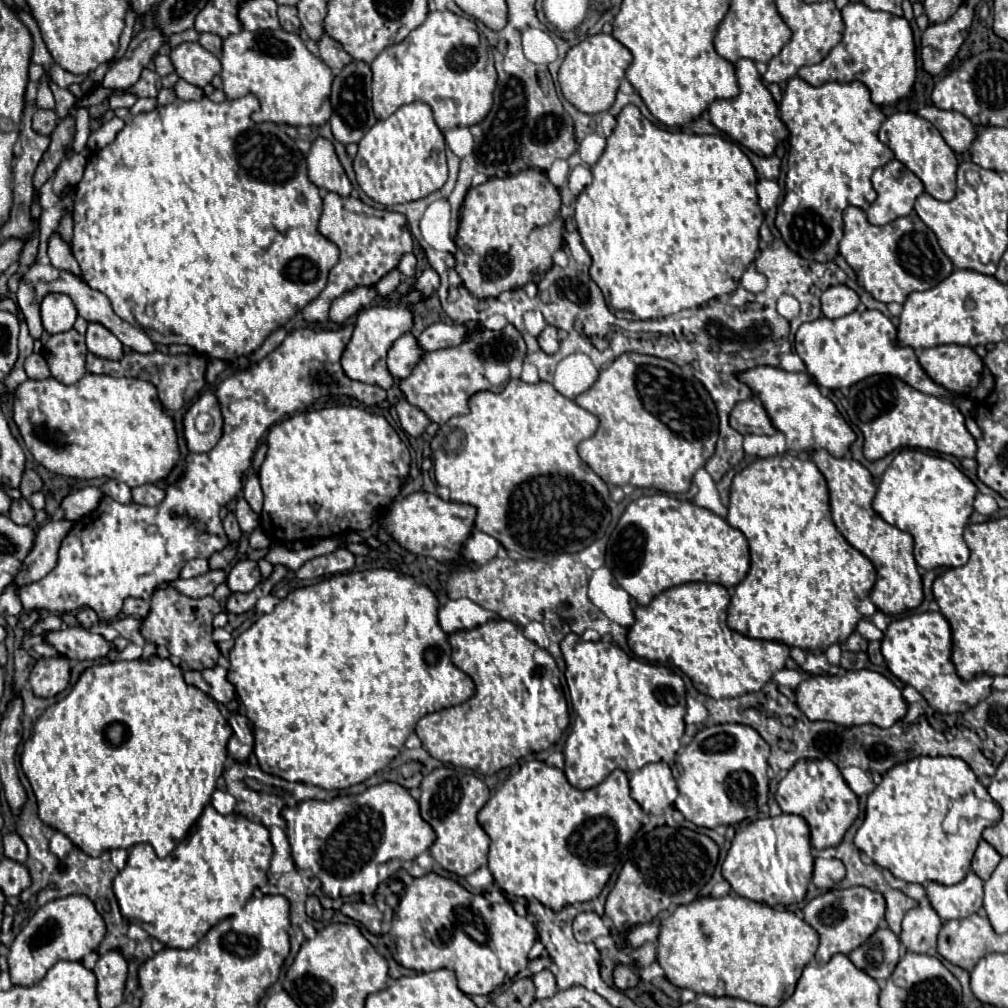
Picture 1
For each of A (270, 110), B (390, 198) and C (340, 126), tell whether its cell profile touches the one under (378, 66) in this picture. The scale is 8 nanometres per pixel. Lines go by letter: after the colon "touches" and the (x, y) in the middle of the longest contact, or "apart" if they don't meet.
A: apart
B: touches (417, 101)
C: touches (371, 94)

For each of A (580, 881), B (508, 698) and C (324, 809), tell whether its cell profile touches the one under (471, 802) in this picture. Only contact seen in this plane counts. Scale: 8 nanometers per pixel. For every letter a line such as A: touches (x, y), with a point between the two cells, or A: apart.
A: touches (484, 829)
B: touches (463, 769)
C: touches (428, 823)

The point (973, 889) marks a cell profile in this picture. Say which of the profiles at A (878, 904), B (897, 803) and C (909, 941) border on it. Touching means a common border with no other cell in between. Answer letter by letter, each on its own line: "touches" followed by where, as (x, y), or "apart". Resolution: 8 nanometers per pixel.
A: apart
B: touches (950, 884)
C: touches (936, 911)

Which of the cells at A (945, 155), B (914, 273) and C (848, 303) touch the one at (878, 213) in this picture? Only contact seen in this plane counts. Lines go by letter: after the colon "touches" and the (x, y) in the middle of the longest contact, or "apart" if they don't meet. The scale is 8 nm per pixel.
A: touches (912, 172)
B: touches (885, 223)
C: apart

